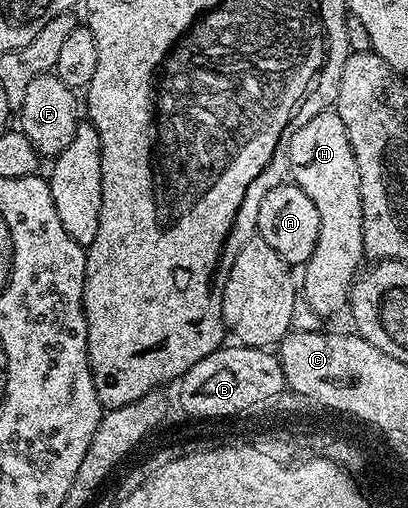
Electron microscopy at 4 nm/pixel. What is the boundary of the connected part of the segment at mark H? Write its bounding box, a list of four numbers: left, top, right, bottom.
[284,110,363,318]

